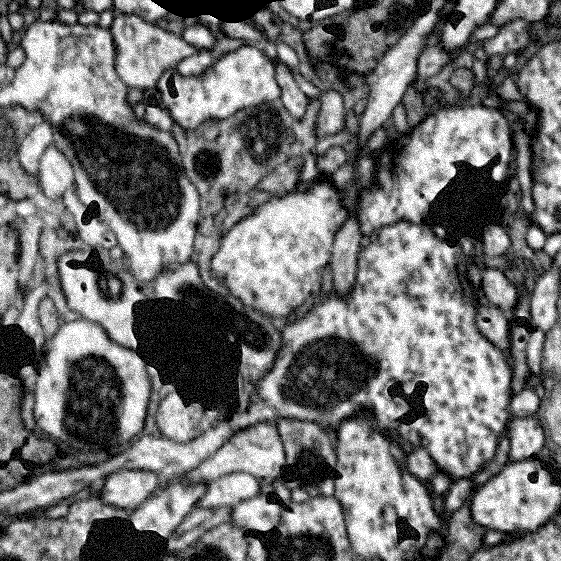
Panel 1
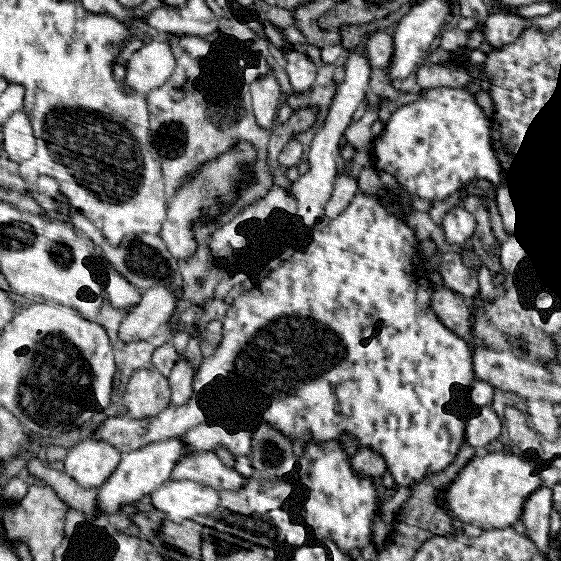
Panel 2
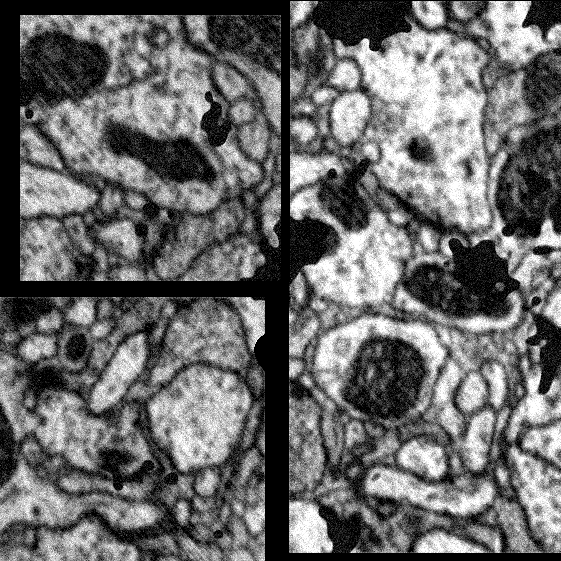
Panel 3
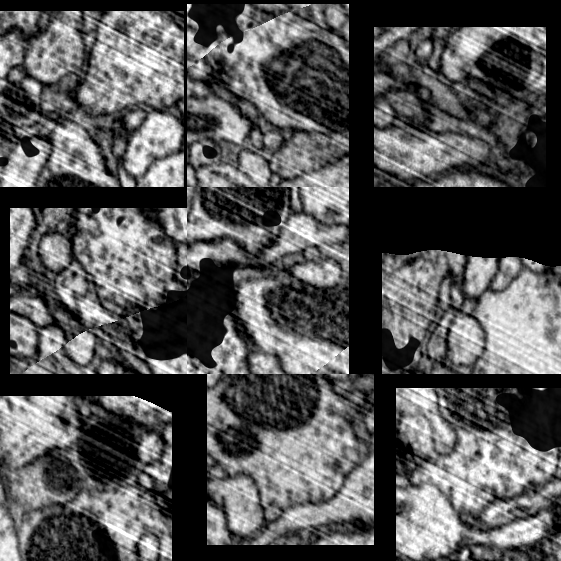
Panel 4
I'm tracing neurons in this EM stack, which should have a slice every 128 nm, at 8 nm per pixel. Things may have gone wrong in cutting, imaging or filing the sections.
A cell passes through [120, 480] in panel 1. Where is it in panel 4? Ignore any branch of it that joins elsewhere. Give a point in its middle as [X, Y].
[15, 333]

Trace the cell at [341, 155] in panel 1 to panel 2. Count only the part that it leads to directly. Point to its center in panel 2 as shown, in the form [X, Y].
[291, 155]

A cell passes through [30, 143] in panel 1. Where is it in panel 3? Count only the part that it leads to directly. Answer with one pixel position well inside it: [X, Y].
[346, 76]

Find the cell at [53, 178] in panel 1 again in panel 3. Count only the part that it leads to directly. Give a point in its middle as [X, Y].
[350, 111]

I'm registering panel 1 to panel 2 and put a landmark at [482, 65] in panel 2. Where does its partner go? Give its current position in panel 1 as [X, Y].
[517, 77]

